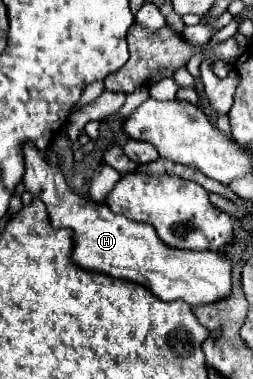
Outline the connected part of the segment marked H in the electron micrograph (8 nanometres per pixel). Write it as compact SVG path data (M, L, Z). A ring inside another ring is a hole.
M32 142L24 144L24 164L26 164L26 174L24 174L24 188L26 192L32 194L32 198L38 198L46 204L50 222L54 228L68 228L72 232L74 248L72 248L72 262L80 266L82 270L92 270L92 272L102 272L112 278L124 278L136 284L142 284L148 288L152 294L156 294L160 300L184 300L190 306L202 306L202 304L212 304L228 296L232 288L232 274L230 274L230 260L226 260L218 252L192 252L192 250L174 250L174 248L164 248L160 240L156 240L156 230L150 224L136 224L128 220L126 216L114 214L104 202L94 202L90 198L84 198L76 192L70 190L66 184L66 178L62 176L60 168L50 164L46 158L46 152L40 152Z

